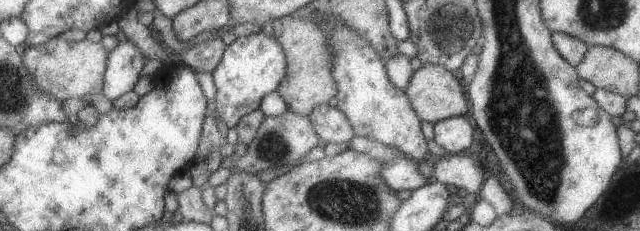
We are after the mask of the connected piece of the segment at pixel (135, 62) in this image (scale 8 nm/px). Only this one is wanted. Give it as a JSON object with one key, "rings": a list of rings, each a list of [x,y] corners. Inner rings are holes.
{"rings":[[[128,38],[119,41],[107,55],[103,96],[114,101],[118,96],[133,91],[147,60],[133,41]]]}

